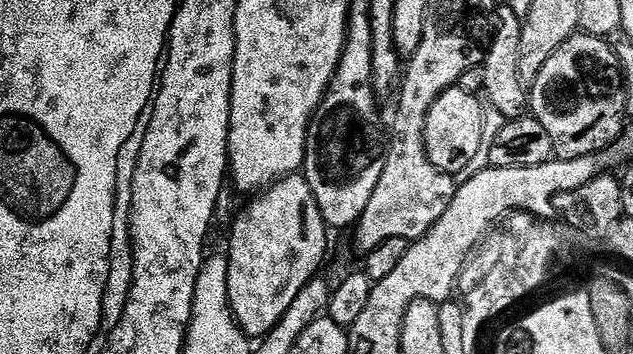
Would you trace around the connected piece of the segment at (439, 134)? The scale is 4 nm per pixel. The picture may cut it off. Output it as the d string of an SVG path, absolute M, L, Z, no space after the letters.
M454 88L445 90L439 96L439 100L435 100L435 104L431 104L431 112L427 112L427 122L425 124L425 152L433 167L442 174L460 175L460 170L468 171L473 161L477 158L477 153L482 153L483 138L481 142L481 133L485 130L485 118L481 115L482 99L476 98L473 94L468 94L462 88Z

